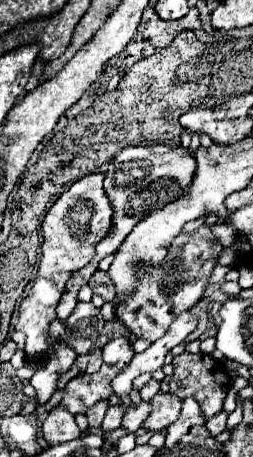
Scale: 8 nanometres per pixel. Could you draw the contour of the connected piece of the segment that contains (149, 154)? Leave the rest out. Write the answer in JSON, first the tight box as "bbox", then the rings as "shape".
{"bbox":[98,145,196,239],"shape":[[[130,145],[130,147],[124,147],[120,153],[116,153],[112,161],[104,163],[98,169],[106,177],[104,189],[114,207],[112,235],[116,239],[124,239],[146,213],[150,213],[152,209],[160,209],[166,203],[172,203],[178,197],[186,195],[194,175],[194,167],[196,167],[196,161],[188,149]]]}

